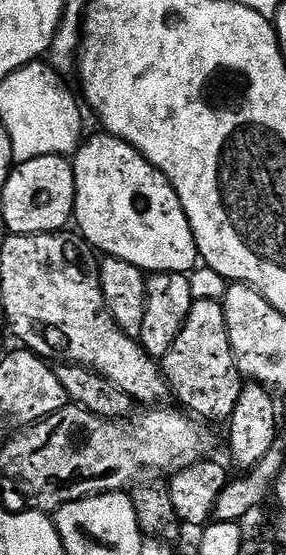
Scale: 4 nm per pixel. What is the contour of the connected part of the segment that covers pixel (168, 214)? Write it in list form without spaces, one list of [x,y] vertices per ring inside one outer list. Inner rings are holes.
[[[100,133],[101,135],[93,135],[84,140],[81,146],[77,148],[77,154],[72,156],[71,162],[73,164],[73,172],[75,173],[75,209],[73,210],[75,216],[75,227],[82,239],[89,244],[90,247],[96,249],[98,252],[104,253],[106,256],[114,259],[122,259],[131,265],[135,265],[139,270],[146,273],[172,273],[175,275],[184,275],[192,272],[193,266],[198,266],[199,256],[197,253],[197,242],[191,233],[191,225],[187,221],[187,213],[183,209],[183,205],[179,201],[179,197],[175,193],[175,189],[171,185],[171,181],[158,169],[151,164],[137,151],[133,146],[121,139],[117,135],[108,133]]]

